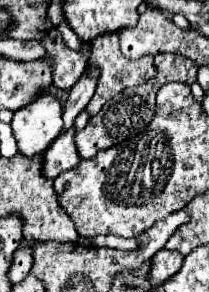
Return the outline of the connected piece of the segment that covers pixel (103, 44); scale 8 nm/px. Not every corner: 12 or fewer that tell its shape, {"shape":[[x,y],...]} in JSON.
{"shape":[[116,32],[92,40],[98,84],[88,116],[126,86],[156,76],[152,56],[126,60]]}

